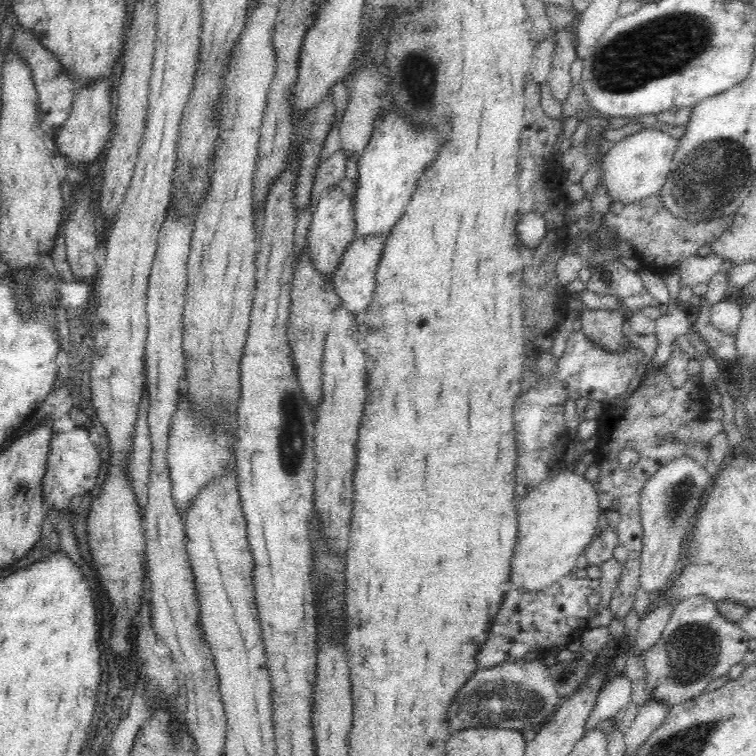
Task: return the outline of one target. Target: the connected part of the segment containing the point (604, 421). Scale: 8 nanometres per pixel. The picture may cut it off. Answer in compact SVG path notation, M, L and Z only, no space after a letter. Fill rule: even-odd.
M662 366L651 373L646 371L644 383L639 376L629 390L631 393L622 396L619 403L614 404L598 418L600 427L596 433L598 444L594 453L600 473L597 483L598 505L600 505L600 512L616 507L620 517L616 528L619 544L623 544L628 550L627 559L609 603L612 616L623 622L628 611L634 606L636 590L639 588L642 521L640 521L638 500L645 483L655 474L657 468L680 455L690 455L696 463L704 466L709 459L706 443L682 440L678 442L673 438L673 432L676 429L686 428L704 418L708 405L706 398L708 391L693 377L689 377L689 380L678 389L672 385L666 370L663 372L661 368ZM624 448L632 448L639 454L639 460L633 468L620 467L618 453Z

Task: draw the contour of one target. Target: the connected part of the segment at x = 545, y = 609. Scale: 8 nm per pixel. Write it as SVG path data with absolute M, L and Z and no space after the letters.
M566 575L549 587L539 591L526 591L513 587L504 596L500 610L496 612L492 631L482 650L476 656L478 669L490 668L497 664L520 660L530 655L545 655L551 646L568 645L589 629L588 597L599 590L600 581L592 578L578 578Z

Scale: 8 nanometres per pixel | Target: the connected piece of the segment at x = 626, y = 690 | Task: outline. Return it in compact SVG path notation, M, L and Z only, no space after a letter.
M626 675L612 676L610 681L606 682L605 687L598 694L594 710L590 712L584 724L584 733L596 728L598 722L612 719L618 710L622 710L628 704L632 690L630 684L630 679Z

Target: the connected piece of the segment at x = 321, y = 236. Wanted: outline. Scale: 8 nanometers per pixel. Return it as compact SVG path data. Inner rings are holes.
M338 185L330 186L319 194L316 207L312 211L312 220L307 233L307 251L314 268L323 278L329 280L334 276L340 258L356 234L352 200Z

